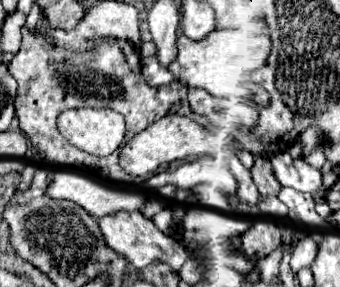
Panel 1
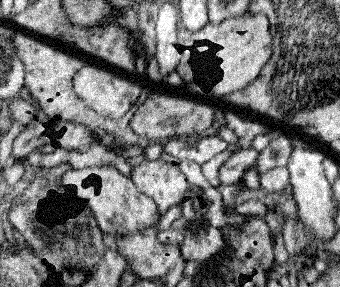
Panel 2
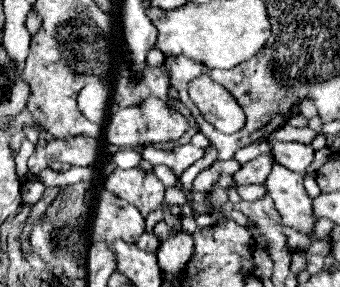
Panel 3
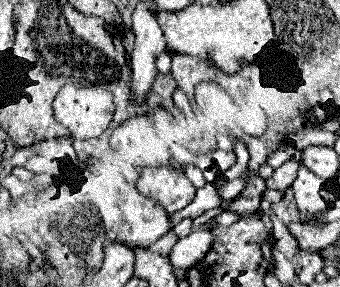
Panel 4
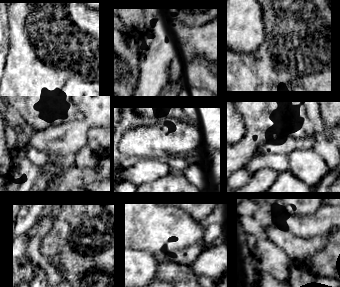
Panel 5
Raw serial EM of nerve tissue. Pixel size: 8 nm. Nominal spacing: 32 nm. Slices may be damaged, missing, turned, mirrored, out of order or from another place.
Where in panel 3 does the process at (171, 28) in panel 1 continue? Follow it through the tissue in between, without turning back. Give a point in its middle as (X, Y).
(140, 31)

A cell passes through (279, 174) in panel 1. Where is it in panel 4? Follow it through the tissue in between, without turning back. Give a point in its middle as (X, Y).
(323, 162)

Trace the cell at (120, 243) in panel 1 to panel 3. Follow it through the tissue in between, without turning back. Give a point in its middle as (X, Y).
(144, 269)

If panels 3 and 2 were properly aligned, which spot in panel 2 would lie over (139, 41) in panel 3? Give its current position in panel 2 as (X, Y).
(165, 65)

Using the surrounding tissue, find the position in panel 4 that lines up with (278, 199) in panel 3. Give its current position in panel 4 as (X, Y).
(301, 203)

